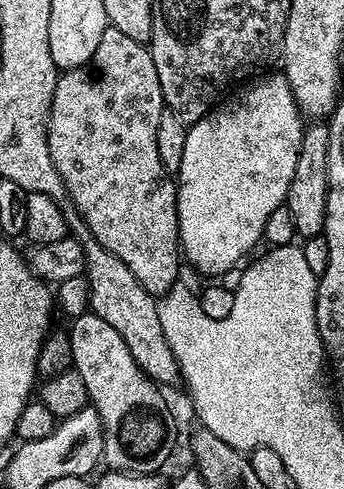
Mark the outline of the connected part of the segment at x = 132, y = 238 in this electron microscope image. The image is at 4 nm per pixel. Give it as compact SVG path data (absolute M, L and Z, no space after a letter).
M110 25L101 33L101 45L97 45L97 53L83 67L74 67L71 71L60 74L53 101L51 102L51 116L47 122L47 136L49 137L49 153L53 157L53 165L57 165L57 173L61 173L61 181L67 190L70 206L78 211L85 225L91 230L91 235L109 253L113 253L125 265L129 265L129 273L141 281L141 285L150 295L156 297L164 295L173 285L180 282L179 259L181 263L181 248L179 246L179 218L177 217L177 183L161 165L161 157L157 153L157 121L161 121L161 113L165 110L161 81L157 81L157 65L153 65L150 50L144 44L133 41L125 33L113 29Z

